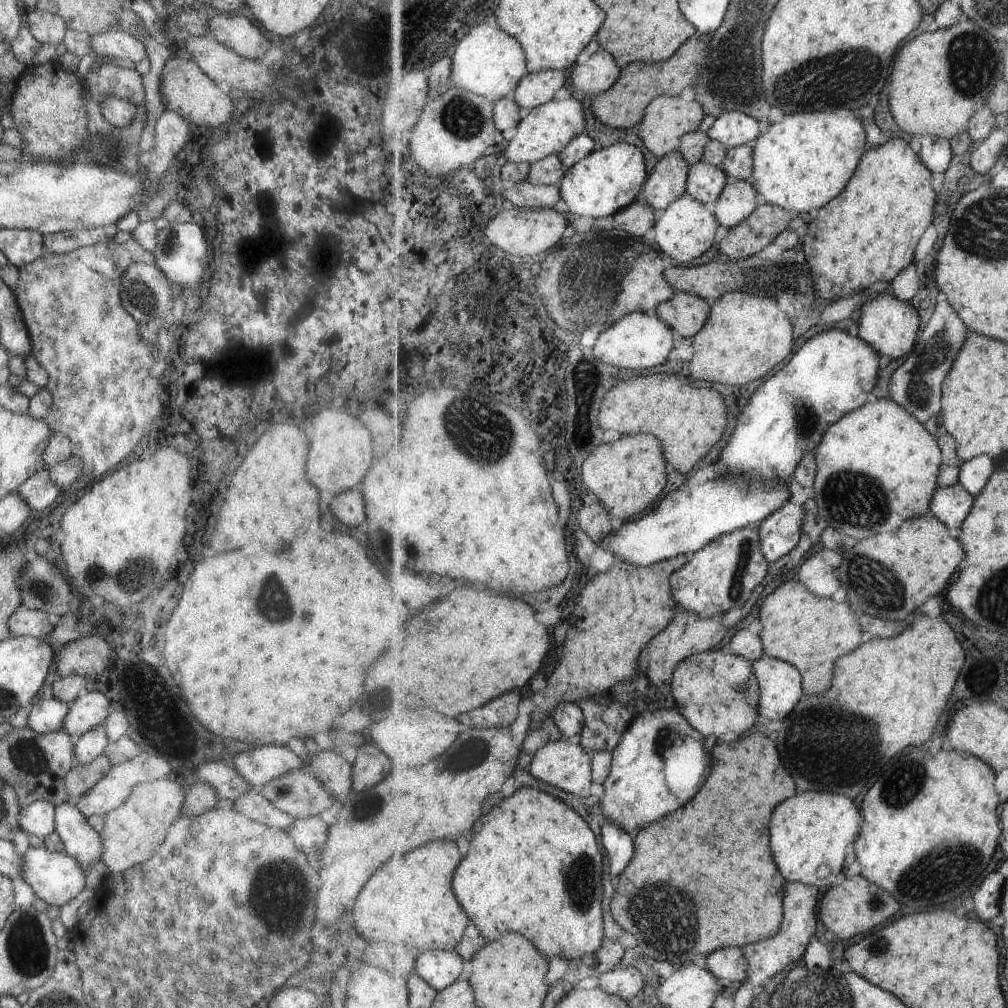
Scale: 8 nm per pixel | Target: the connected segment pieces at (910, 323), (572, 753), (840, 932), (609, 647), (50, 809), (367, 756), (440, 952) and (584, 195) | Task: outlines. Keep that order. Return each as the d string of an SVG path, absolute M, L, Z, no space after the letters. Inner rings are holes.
M886 293L861 308L858 336L873 345L880 356L888 356L890 360L899 360L907 356L916 347L919 330L922 330L919 312L911 303L905 303L895 295L890 296Z
M553 741L540 748L530 764L530 774L547 784L564 790L579 798L596 796L599 800L604 796L604 786L595 784L592 779L592 758L579 744L561 743Z
M862 874L845 879L840 885L830 887L823 895L818 910L818 917L827 930L839 940L851 940L859 934L876 930L883 922L893 918L899 912L901 904L890 892L873 884Z
M685 554L651 567L617 561L613 568L589 580L585 590L579 594L575 612L569 620L571 628L566 632L565 650L558 665L547 679L547 686L532 696L535 707L531 712L530 725L553 712L559 703L579 703L583 699L607 694L617 683L632 679L638 673L637 658L641 650L647 646L647 642L663 632L676 616L672 574L688 562ZM645 616L647 620L643 620Z
M36 800L20 808L18 827L26 835L47 836L54 831L54 804L46 800Z
M359 745L351 767L350 790L354 793L367 790L383 780L389 770L389 760L377 748Z
M431 949L417 955L415 973L442 991L465 976L463 962L464 957L456 950Z
M615 143L593 151L571 170L566 171L560 185L562 208L577 216L600 221L611 216L639 199L649 176L643 152L631 143Z

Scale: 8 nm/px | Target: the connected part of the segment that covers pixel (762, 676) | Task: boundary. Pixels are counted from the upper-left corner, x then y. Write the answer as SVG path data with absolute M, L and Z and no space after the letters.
M768 654L757 659L752 665L760 684L760 716L780 721L790 718L804 695L800 669Z

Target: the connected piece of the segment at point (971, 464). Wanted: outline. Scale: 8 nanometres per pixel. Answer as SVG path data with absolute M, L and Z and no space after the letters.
M982 454L963 463L959 482L974 497L978 497L995 471L992 456Z

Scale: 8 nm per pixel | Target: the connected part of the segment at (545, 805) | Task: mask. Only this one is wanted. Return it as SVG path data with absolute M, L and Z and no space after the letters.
M521 787L511 798L501 800L499 806L495 806L493 810L489 810L485 814L485 822L483 824L485 826L481 828L481 832L471 842L471 850L469 850L467 858L461 862L461 868L457 868L457 874L455 874L452 882L456 897L460 901L461 906L465 909L465 912L468 912L471 922L479 928L481 934L489 942L501 938L505 932L522 934L533 941L533 944L547 957L547 960L555 957L566 957L569 959L569 962L581 962L595 955L606 939L604 904L602 903L604 900L604 874L601 846L599 846L599 840L597 840L595 832L589 828L589 824L565 801L552 794L529 787Z

